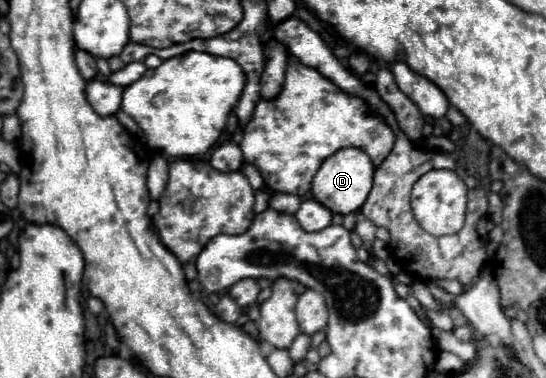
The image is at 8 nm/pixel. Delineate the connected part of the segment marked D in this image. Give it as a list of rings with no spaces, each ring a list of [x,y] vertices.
[[[342,148],[336,154],[328,156],[320,170],[316,172],[312,180],[312,196],[318,200],[322,206],[326,206],[334,214],[350,214],[362,208],[370,188],[372,188],[372,176],[374,176],[374,166],[372,160],[366,152],[358,148]]]

